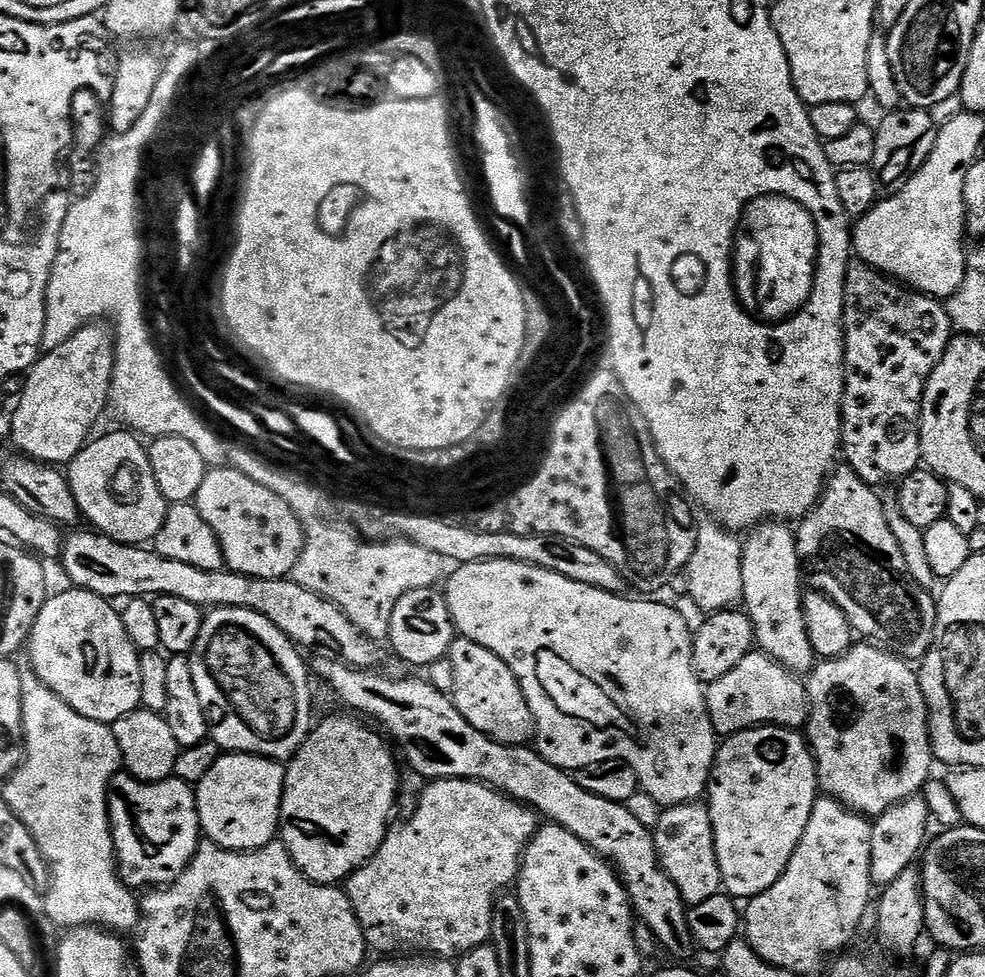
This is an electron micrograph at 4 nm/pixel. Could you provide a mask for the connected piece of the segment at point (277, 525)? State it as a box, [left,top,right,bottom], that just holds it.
[195,466,304,578]

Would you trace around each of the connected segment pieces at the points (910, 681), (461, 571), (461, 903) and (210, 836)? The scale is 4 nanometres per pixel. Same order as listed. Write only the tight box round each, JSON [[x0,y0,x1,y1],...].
[[806,642,934,818],[446,560,718,808],[346,780,538,958],[194,752,285,852]]

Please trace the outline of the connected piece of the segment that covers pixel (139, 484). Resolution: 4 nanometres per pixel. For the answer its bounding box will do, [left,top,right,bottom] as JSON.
[66,431,168,546]

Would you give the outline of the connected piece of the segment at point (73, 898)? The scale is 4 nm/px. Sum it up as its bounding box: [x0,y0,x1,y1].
[2,663,140,934]

